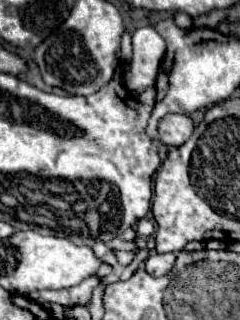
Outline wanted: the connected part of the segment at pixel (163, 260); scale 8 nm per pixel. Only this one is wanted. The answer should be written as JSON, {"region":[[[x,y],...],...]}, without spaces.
{"region":[[[152,252],[144,266],[146,266],[146,272],[150,276],[164,276],[164,274],[168,274],[168,270],[172,270],[174,260],[176,260],[176,254],[158,254],[158,252]]]}

